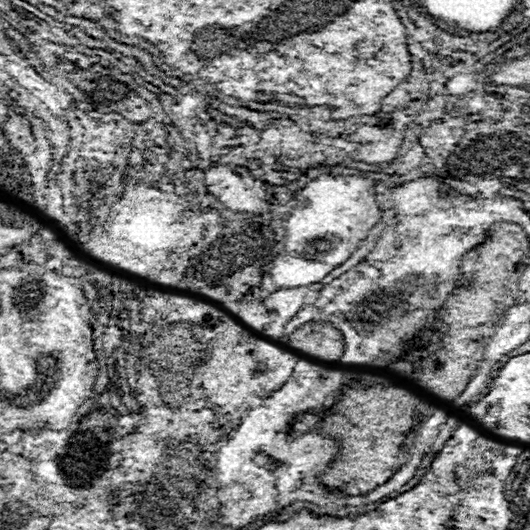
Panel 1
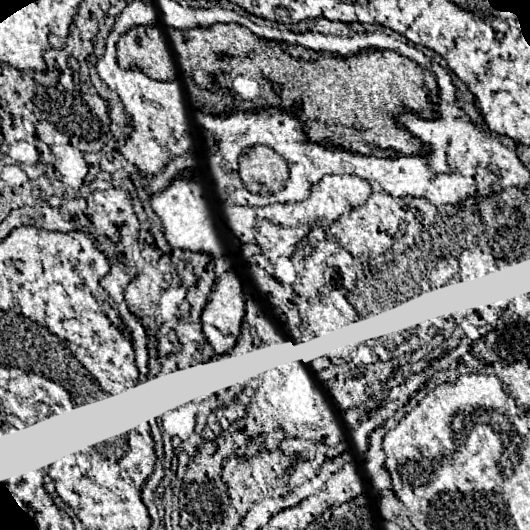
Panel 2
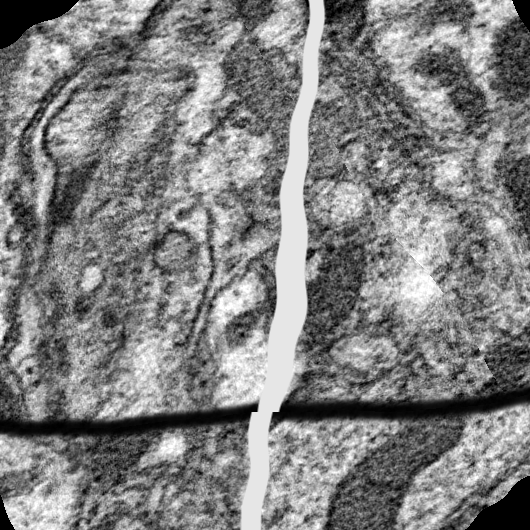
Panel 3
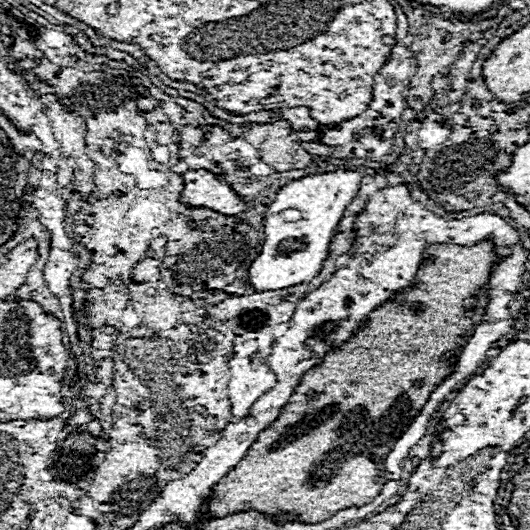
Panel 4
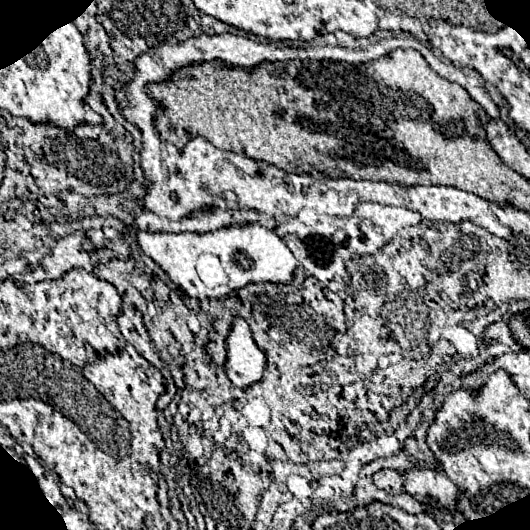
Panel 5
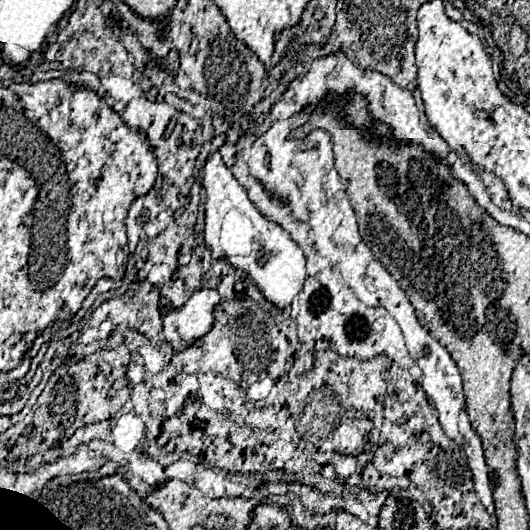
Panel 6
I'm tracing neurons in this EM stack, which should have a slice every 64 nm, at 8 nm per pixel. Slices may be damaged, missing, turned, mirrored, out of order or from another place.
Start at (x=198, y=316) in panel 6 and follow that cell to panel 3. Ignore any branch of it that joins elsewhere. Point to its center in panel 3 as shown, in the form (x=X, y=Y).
(x=370, y=355)

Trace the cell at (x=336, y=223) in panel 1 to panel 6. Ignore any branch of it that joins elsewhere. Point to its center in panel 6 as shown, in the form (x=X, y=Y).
(x=235, y=229)

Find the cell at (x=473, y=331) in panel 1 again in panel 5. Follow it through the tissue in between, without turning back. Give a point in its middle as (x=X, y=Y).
(x=395, y=117)

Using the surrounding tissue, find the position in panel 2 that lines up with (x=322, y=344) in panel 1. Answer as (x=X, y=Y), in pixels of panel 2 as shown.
(x=259, y=165)

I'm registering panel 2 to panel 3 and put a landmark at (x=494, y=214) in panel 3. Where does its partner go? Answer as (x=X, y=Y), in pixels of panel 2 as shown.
(x=346, y=483)

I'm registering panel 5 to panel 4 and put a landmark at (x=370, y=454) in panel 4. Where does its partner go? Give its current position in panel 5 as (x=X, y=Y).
(x=369, y=75)

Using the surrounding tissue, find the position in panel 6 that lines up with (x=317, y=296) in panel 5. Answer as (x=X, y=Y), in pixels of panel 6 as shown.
(x=283, y=327)

